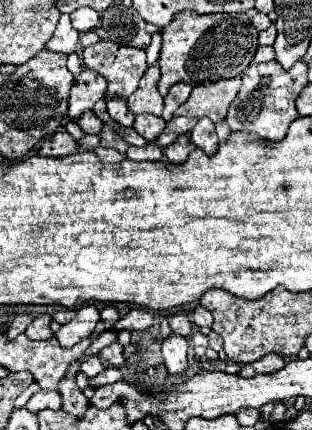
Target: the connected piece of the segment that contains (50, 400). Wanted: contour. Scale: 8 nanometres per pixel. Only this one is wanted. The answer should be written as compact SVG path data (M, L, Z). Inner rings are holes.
M37 391L31 399L29 399L29 403L25 405L31 413L39 413L39 411L43 411L43 409L61 409L61 395L57 393L57 391Z

